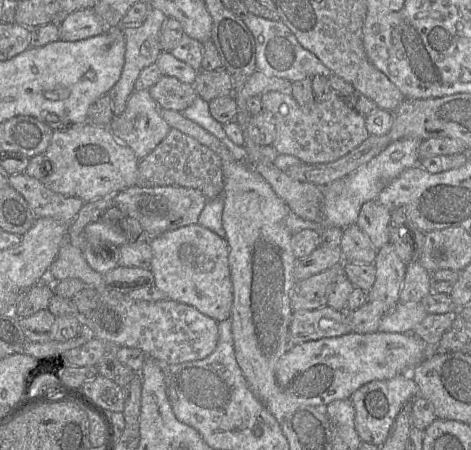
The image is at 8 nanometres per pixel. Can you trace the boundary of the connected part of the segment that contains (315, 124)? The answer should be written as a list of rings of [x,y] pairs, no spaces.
[[[332,89],[324,101],[314,100],[312,106],[300,106],[289,93],[270,91],[260,96],[263,109],[274,116],[276,138],[272,144],[278,155],[292,155],[303,163],[334,162],[358,147],[368,136],[365,116],[354,110]]]

